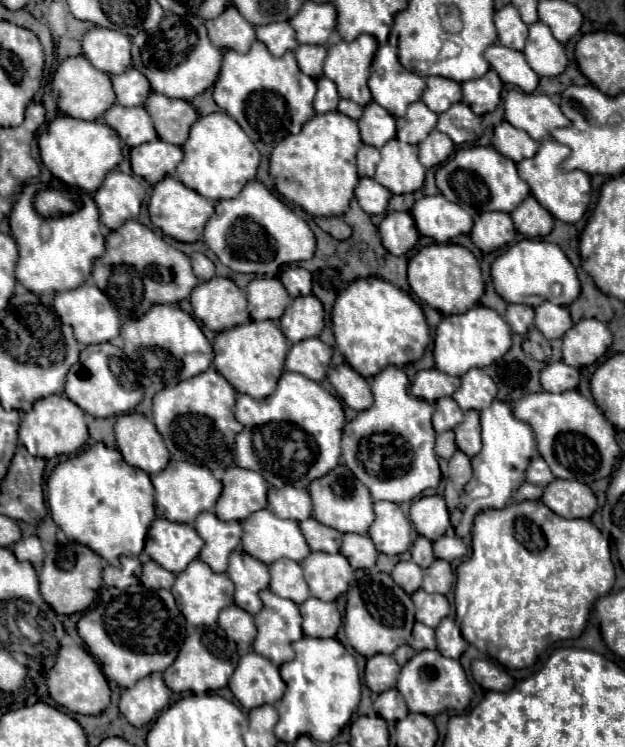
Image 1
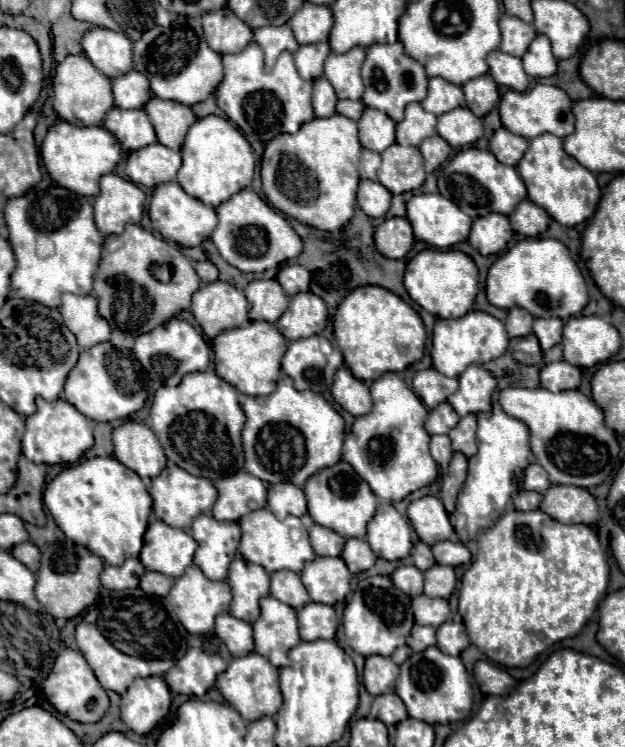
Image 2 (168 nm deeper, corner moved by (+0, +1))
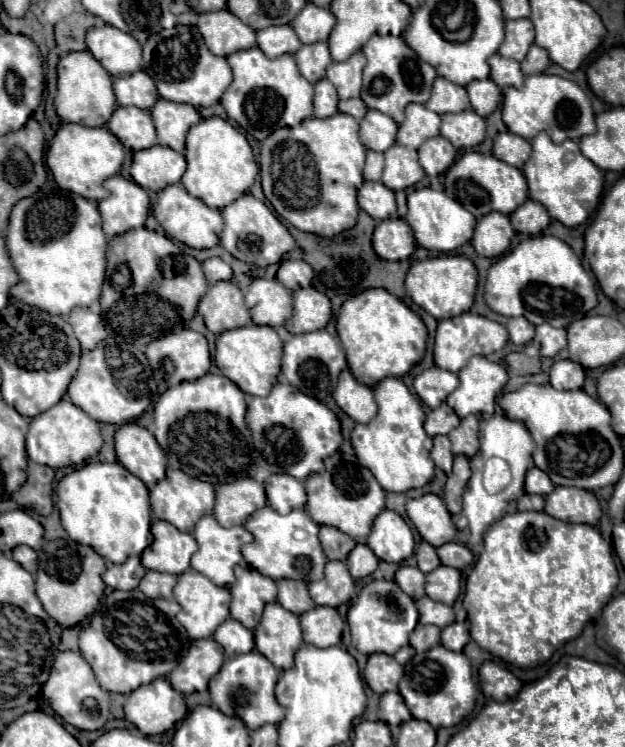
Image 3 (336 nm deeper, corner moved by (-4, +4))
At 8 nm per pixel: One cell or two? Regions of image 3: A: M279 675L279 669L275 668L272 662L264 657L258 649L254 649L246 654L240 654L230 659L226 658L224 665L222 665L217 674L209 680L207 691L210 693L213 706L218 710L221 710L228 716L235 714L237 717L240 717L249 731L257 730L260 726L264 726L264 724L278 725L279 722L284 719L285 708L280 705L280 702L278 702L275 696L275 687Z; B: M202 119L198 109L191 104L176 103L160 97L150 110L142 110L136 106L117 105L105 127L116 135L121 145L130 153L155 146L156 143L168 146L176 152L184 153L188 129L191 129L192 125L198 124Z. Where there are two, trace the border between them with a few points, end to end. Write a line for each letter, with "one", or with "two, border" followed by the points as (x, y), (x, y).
A: one
B: two, border (149, 110), (154, 126), (157, 142)

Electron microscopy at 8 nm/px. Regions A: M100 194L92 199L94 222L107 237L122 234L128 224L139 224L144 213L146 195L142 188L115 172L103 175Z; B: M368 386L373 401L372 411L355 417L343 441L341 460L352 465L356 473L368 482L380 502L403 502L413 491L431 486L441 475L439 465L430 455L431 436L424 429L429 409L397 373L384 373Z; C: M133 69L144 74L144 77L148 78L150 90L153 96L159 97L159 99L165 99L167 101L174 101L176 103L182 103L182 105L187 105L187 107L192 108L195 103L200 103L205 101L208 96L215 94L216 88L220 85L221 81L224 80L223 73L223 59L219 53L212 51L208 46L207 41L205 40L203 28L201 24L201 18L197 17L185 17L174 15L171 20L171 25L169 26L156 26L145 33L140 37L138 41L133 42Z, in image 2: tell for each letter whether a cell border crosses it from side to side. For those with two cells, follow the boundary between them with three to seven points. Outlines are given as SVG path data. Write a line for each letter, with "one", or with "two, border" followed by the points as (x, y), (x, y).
A: one
B: one
C: one

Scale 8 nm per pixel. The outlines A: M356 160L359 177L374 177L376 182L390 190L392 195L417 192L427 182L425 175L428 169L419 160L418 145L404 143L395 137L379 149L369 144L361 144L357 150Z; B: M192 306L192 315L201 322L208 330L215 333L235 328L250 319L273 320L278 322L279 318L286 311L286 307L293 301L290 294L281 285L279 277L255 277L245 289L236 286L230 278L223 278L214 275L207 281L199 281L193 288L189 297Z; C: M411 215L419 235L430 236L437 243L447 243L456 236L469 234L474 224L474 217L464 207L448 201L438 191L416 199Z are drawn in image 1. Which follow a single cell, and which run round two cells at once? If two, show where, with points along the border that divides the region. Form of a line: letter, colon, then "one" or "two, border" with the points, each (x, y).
A: two, border (379, 148), (380, 158), (375, 166), (373, 176)
B: two, border (245, 289), (246, 311), (250, 318)
C: one

